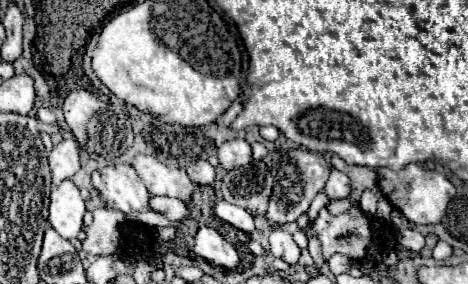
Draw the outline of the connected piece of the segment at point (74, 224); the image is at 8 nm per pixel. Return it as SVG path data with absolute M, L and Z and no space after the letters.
M64 180L60 186L52 188L50 196L50 226L66 240L72 240L82 230L82 218L86 214L84 200L78 186L72 180Z

